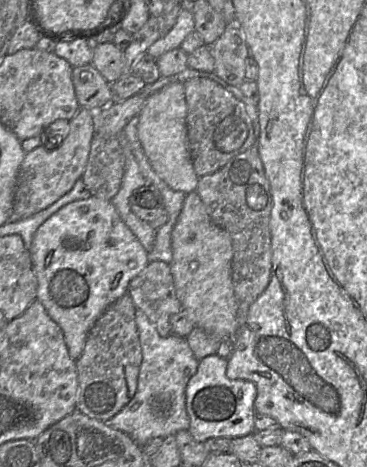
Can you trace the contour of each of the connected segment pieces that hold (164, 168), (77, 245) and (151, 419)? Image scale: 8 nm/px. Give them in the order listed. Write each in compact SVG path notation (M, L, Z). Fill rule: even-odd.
M170 83L149 95L138 115L138 138L157 175L176 191L196 191L199 177L189 149L184 83Z
M91 195L87 199L70 202L46 219L36 230L31 246L30 255L37 278L37 299L42 303L48 315L60 326L64 334L70 356L77 360L81 355L90 329L106 308L128 291L130 281L138 275L149 263L148 251L143 247L134 233L123 222L111 200L105 200Z
M140 308L135 310L135 316L142 349L142 362L139 370L137 390L133 398L116 415L110 418L107 423L113 428L128 434L142 447L156 437L175 435L180 430L189 429L190 419L186 408L185 392L190 378L197 371L199 361L190 348L186 337L181 337L176 334L161 336ZM125 410L128 411L123 415L124 420L114 420Z

